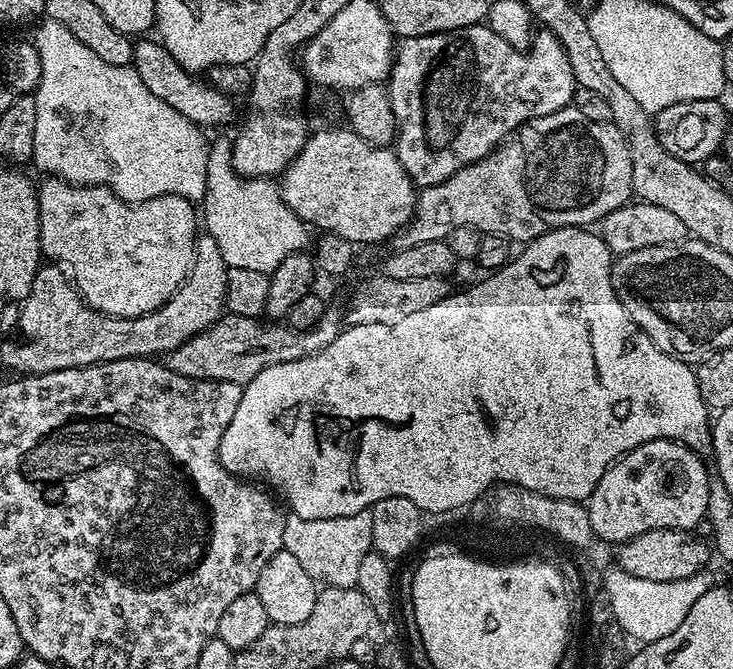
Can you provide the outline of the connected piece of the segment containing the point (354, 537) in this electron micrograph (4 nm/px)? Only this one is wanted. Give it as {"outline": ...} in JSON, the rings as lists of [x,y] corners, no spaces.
{"outline":[[[371,511],[350,514],[342,518],[298,518],[288,514],[284,518],[283,551],[294,554],[302,570],[310,578],[330,588],[355,588],[358,566],[366,554],[373,551],[374,518]]]}

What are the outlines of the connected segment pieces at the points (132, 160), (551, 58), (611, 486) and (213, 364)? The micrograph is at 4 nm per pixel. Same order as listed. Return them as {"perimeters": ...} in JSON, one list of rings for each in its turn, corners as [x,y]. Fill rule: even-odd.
{"perimeters":[[[[44,18],[36,26],[34,43],[38,50],[38,58],[42,62],[42,74],[34,93],[38,114],[34,118],[34,150],[31,163],[37,164],[42,171],[48,172],[44,174],[49,177],[59,178],[68,184],[81,186],[98,184],[101,188],[108,188],[128,204],[141,204],[150,198],[159,196],[181,196],[193,202],[203,201],[206,194],[206,158],[208,157],[209,137],[204,137],[207,135],[201,129],[197,128],[195,124],[191,124],[182,114],[178,114],[178,110],[174,110],[174,106],[166,106],[166,102],[162,102],[162,98],[150,94],[150,89],[142,83],[142,78],[138,78],[135,68],[110,66],[110,62],[102,62],[102,58],[98,58],[98,54],[94,54],[94,50],[82,46],[82,42],[78,42],[78,38],[74,38],[74,34],[70,34],[70,30],[66,30],[66,26],[62,26],[62,22]]],[[[484,22],[449,32],[406,37],[395,45],[392,70],[386,81],[396,119],[394,151],[413,184],[429,188],[446,182],[446,178],[458,174],[464,165],[496,151],[526,122],[554,114],[575,101],[578,85],[570,58],[554,33],[540,31],[533,35],[532,47],[527,50],[510,46],[506,38],[490,30]]],[[[651,440],[634,450],[630,450],[622,459],[610,466],[602,474],[602,482],[592,491],[586,501],[590,514],[590,526],[597,541],[605,540],[608,544],[619,546],[646,530],[659,528],[695,529],[696,523],[708,515],[708,478],[710,468],[703,464],[701,453],[692,452],[685,444],[676,440]]],[[[332,306],[325,307],[322,318],[318,320],[318,326],[301,332],[289,328],[284,322],[265,322],[254,316],[225,314],[215,324],[167,353],[166,363],[170,370],[174,370],[174,374],[182,374],[186,378],[234,382],[243,386],[250,383],[258,374],[262,374],[266,366],[278,366],[282,362],[298,362],[298,358],[318,354],[326,346],[330,346],[334,338],[338,338],[341,330],[341,309],[339,312]]]]}

